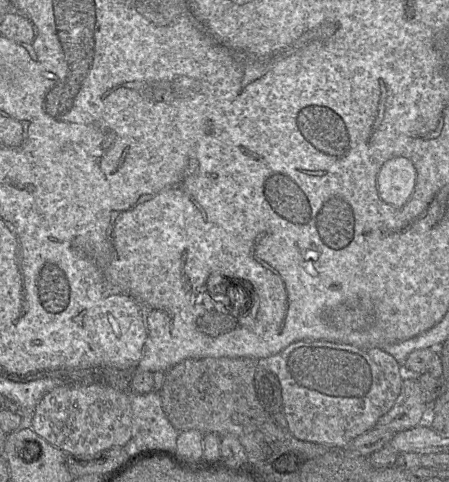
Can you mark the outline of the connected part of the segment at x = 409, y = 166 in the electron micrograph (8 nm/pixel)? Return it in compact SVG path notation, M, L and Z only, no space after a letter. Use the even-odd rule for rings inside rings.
M391 158L383 164L377 176L379 196L394 207L402 207L412 196L416 179L416 168L411 160Z

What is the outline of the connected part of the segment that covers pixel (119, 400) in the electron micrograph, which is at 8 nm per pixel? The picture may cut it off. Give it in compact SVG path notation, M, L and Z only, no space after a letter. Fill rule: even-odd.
M98 384L57 387L44 395L36 406L31 428L51 445L80 461L89 461L114 446L130 449L132 419L129 392Z

